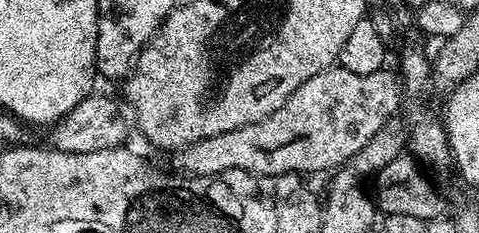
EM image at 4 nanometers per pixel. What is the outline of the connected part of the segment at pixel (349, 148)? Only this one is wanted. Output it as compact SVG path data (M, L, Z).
M337 64L331 70L318 72L318 76L310 76L310 80L299 86L286 100L286 104L282 104L278 112L266 116L266 120L236 126L230 132L222 132L213 138L203 138L192 142L189 146L181 146L171 155L173 166L171 169L193 178L210 178L224 174L227 170L241 170L247 174L262 176L283 174L315 176L335 171L362 148L366 148L369 140L389 125L388 117L399 108L402 83L393 71L391 74L390 70L385 68L369 74L355 74Z

